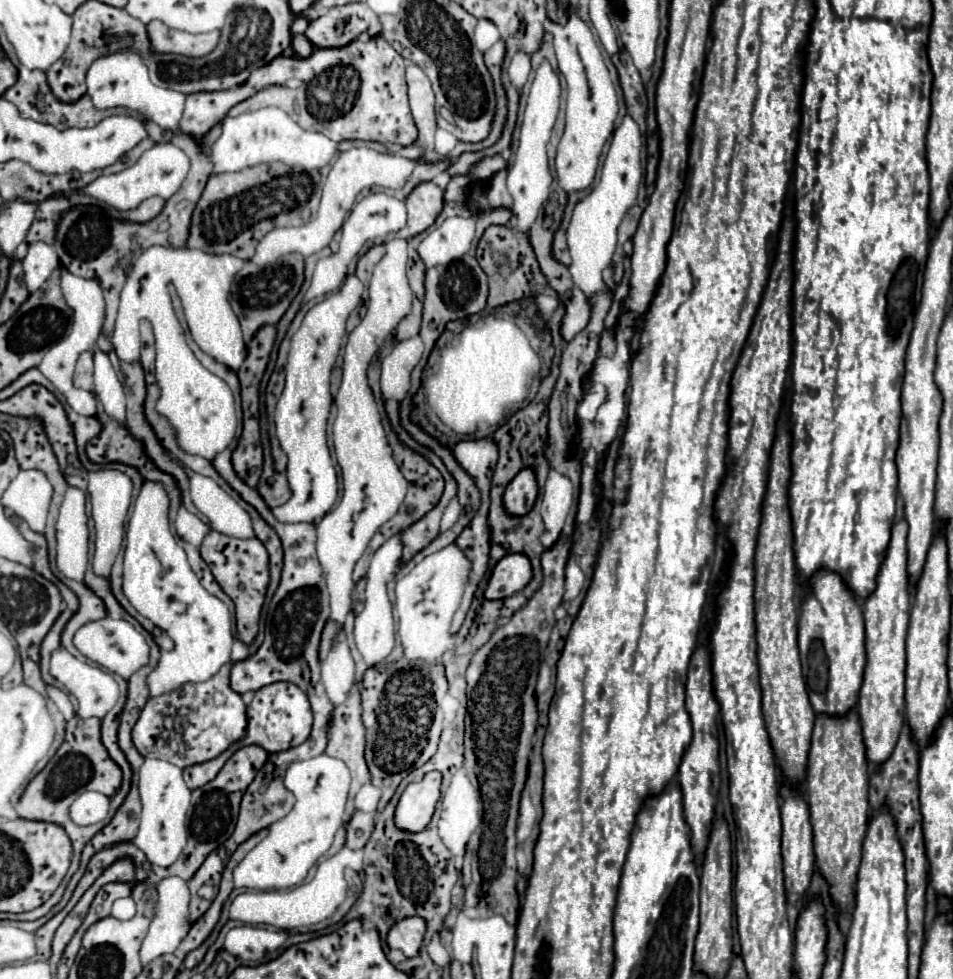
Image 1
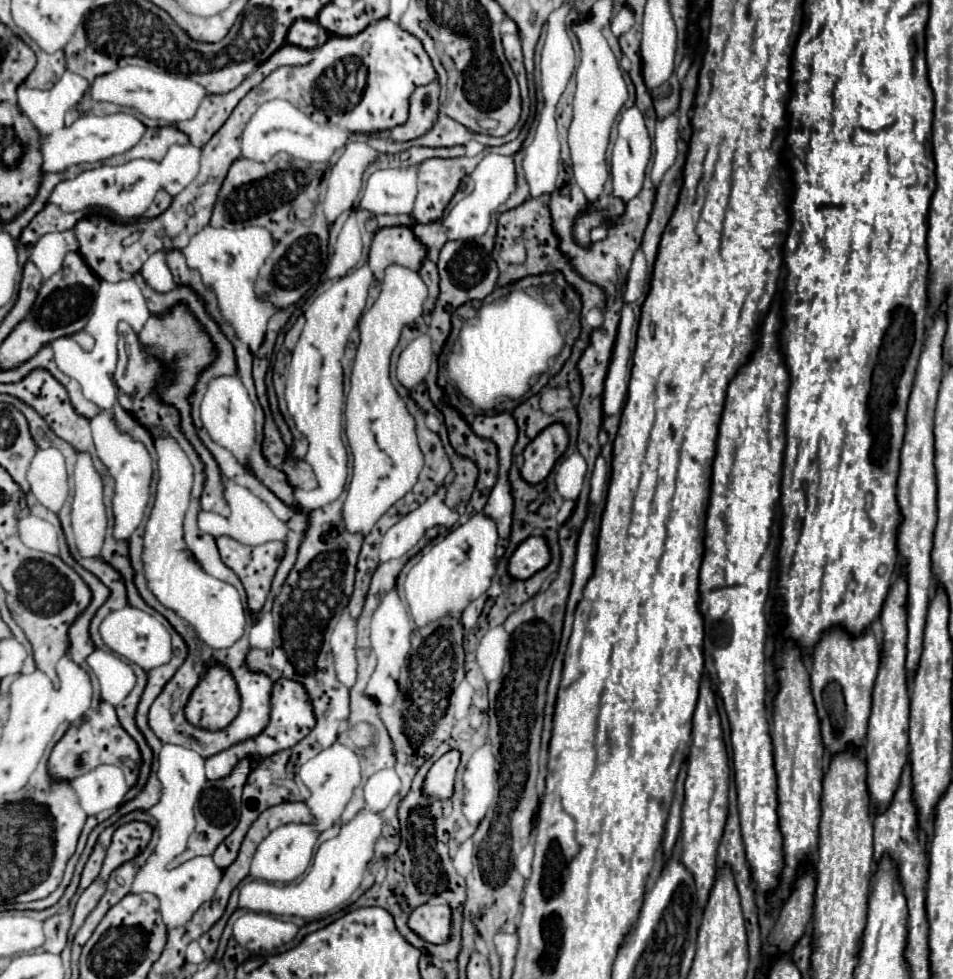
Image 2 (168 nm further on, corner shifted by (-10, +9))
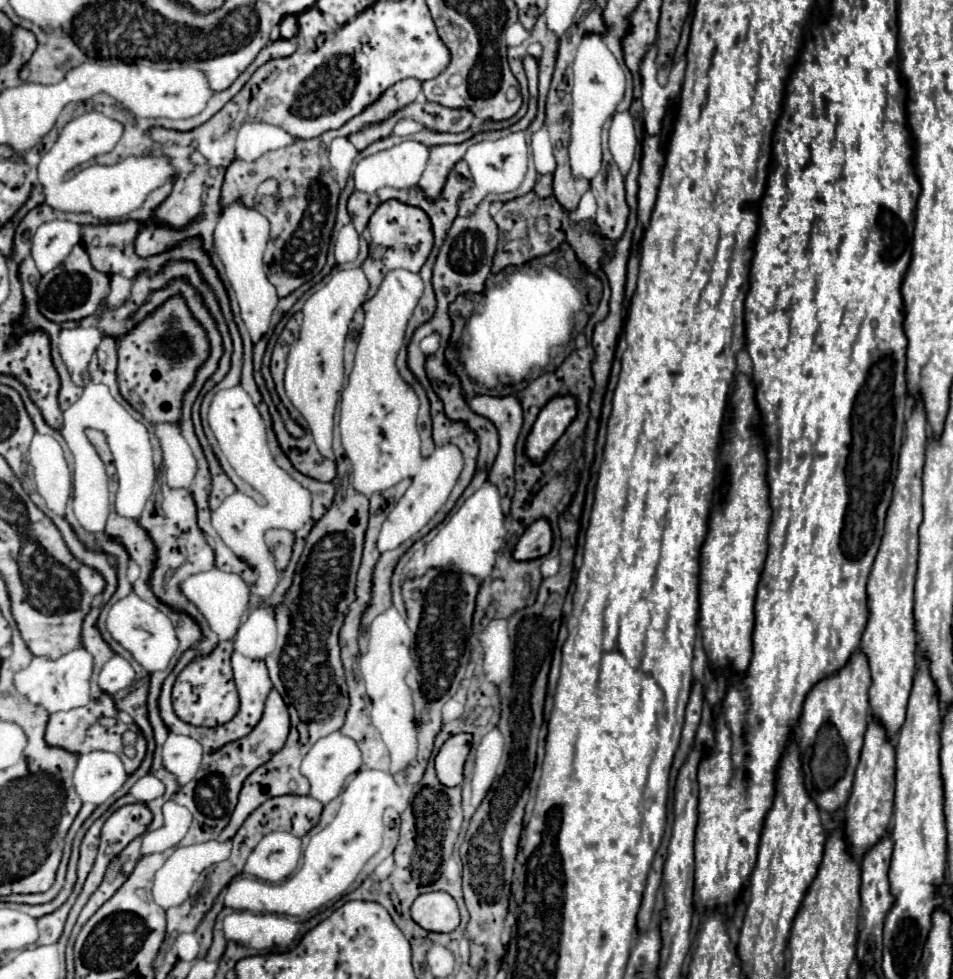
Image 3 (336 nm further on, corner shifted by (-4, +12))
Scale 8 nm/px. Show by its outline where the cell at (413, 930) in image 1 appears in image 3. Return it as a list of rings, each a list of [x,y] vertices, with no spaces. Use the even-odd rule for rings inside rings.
[[[446,892],[422,894],[412,904],[412,920],[428,932],[452,932],[460,924],[456,902]]]

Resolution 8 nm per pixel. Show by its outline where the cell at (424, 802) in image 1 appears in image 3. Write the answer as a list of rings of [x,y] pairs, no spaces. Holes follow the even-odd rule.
[[[456,734],[446,740],[436,754],[436,776],[444,786],[460,786],[462,784],[462,768],[470,750],[470,734]]]

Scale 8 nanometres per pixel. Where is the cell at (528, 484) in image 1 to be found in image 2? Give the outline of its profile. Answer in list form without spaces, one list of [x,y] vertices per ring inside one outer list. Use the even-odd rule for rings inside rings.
[[[552,423],[542,429],[536,439],[524,449],[522,477],[528,483],[540,483],[552,471],[556,459],[568,447],[568,431],[564,423]]]

